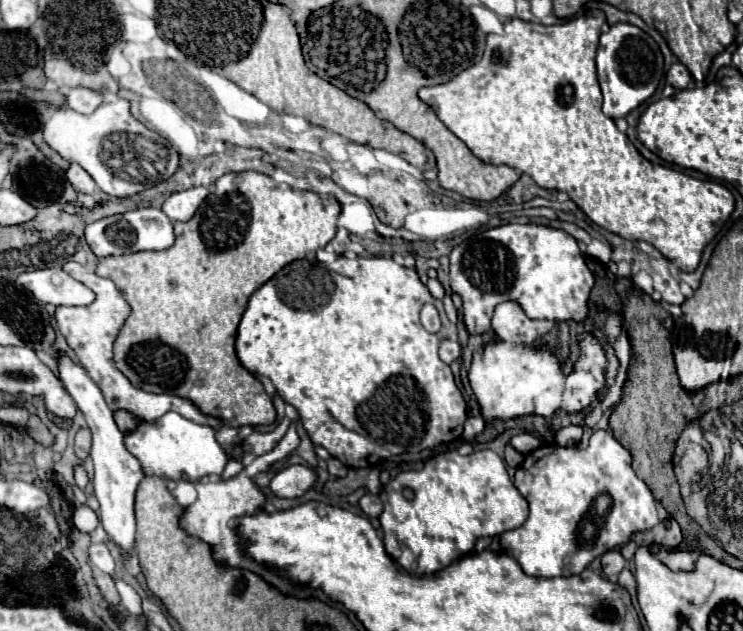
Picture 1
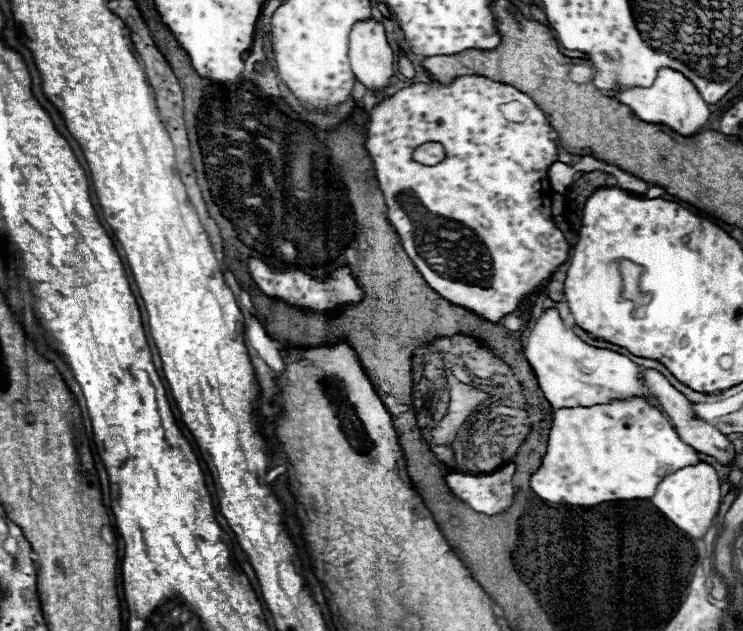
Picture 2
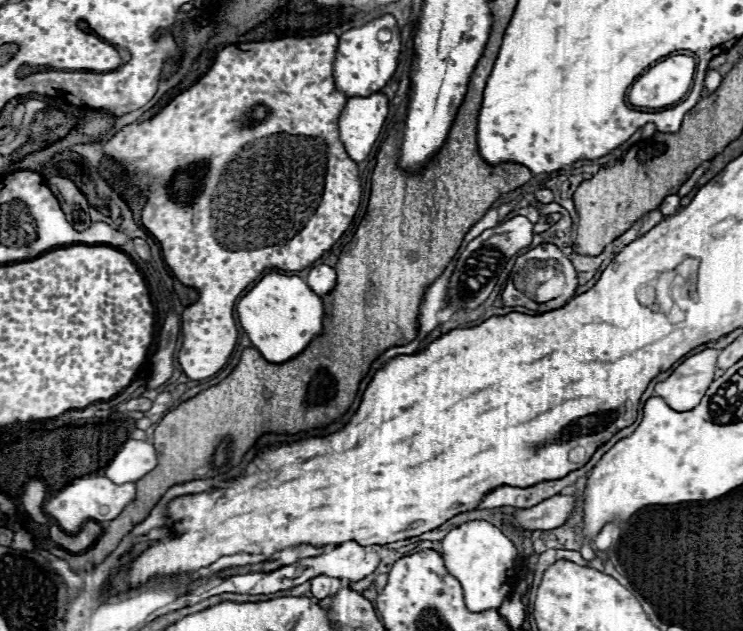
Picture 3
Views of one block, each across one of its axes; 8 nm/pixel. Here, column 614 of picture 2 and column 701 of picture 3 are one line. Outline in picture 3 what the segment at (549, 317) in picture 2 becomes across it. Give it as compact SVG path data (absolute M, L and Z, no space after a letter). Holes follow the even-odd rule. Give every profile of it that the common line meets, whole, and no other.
M704 350L686 358L666 380L656 384L656 396L664 398L666 404L678 412L686 412L698 406L706 394L706 388L714 380L716 358L716 350Z

